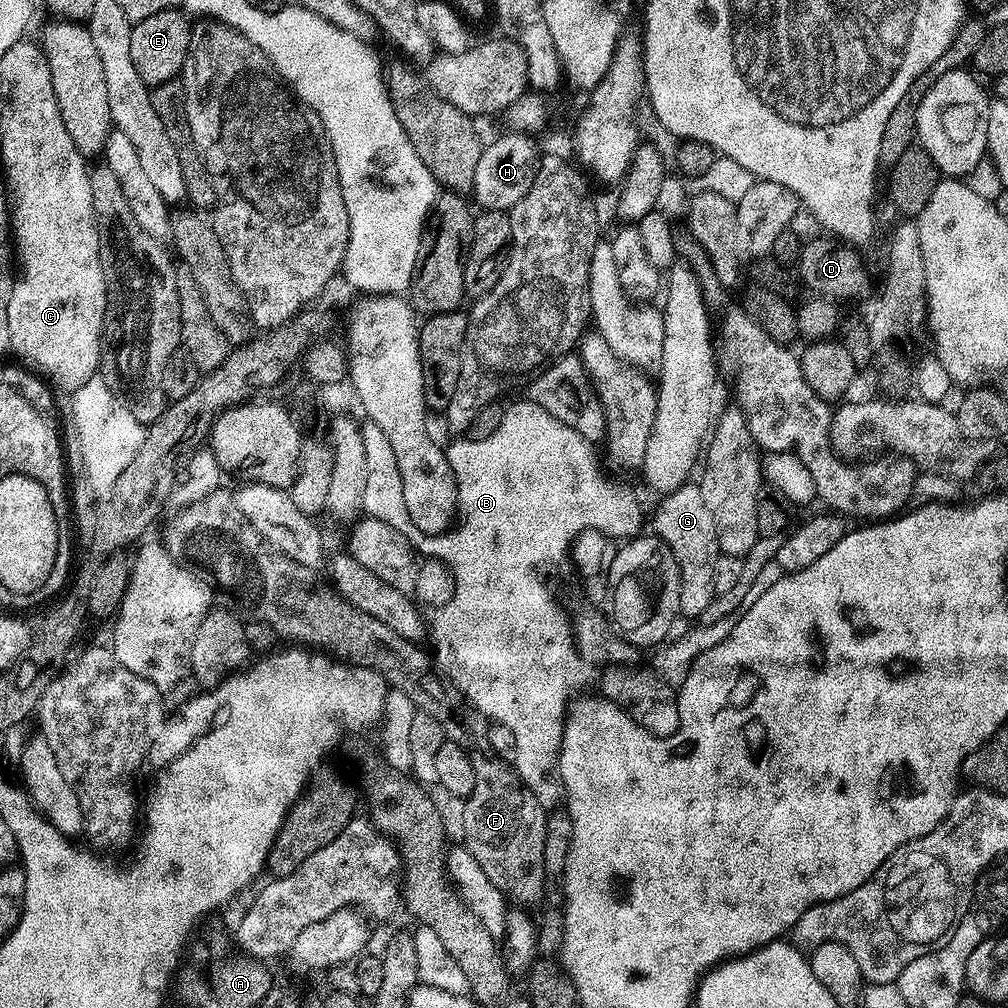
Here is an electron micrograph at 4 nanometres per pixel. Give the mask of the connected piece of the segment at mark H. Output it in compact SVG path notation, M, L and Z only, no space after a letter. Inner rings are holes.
M510 130L506 136L500 136L493 144L483 145L478 166L472 171L471 195L489 212L508 212L530 190L536 177L538 151L531 135L519 130Z

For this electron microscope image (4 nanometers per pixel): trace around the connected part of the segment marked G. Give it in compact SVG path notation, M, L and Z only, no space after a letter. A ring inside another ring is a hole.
M687 482L680 488L674 489L663 497L664 500L656 508L656 528L655 535L661 540L668 541L672 551L676 553L676 560L680 566L680 610L686 617L698 618L702 610L706 610L713 598L717 596L715 590L715 562L721 555L720 547L716 541L716 531L714 530L714 514L710 514L708 500L702 498L702 490L699 483Z

